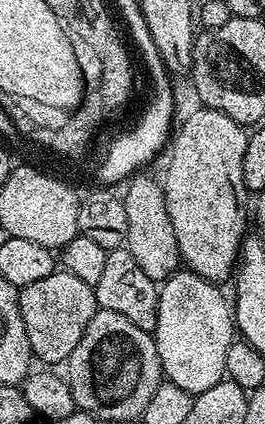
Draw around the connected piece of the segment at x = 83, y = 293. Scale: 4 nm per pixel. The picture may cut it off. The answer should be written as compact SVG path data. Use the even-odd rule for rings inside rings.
M55 269L47 277L34 281L32 285L20 288L17 293L19 313L23 317L23 329L27 329L27 341L34 356L42 364L64 364L71 357L75 345L83 337L91 317L97 310L97 298L87 281L79 281L75 273Z

